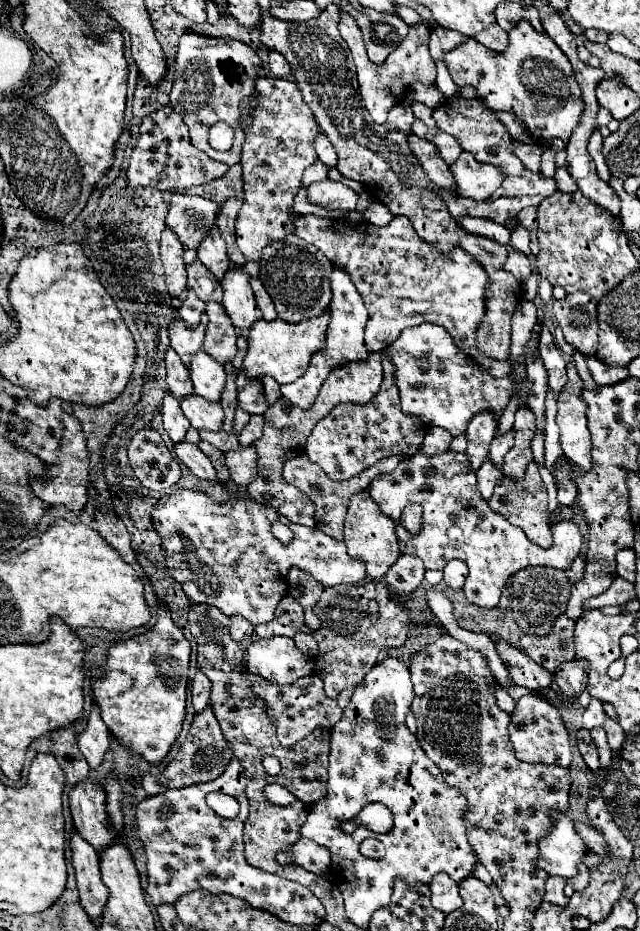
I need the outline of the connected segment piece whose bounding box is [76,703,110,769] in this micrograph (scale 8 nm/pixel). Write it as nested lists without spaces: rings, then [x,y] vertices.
[[[96,703],[90,709],[86,729],[76,735],[76,741],[78,741],[82,755],[86,757],[88,765],[90,765],[90,769],[96,769],[102,763],[104,753],[110,745],[110,731],[108,731],[106,723],[102,721],[100,707]]]

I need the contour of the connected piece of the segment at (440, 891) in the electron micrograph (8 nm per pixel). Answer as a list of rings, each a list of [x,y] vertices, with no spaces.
[[[436,873],[430,881],[430,891],[432,891],[432,905],[434,909],[440,909],[442,913],[452,913],[454,909],[462,907],[462,897],[458,893],[458,885],[450,875],[446,873]]]

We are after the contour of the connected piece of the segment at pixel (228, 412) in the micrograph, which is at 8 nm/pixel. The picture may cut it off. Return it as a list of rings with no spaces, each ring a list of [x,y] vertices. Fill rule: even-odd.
[[[226,361],[226,373],[228,373],[228,379],[226,379],[226,387],[222,391],[222,397],[220,397],[220,403],[224,407],[224,423],[222,423],[222,429],[224,431],[232,431],[234,427],[234,411],[238,407],[238,391],[236,391],[236,375],[238,371],[234,369],[232,361]]]

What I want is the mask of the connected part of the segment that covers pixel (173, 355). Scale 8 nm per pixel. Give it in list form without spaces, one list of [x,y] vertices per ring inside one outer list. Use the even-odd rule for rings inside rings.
[[[168,347],[168,351],[166,351],[166,371],[168,371],[168,375],[166,375],[168,391],[174,393],[174,397],[182,399],[182,397],[194,393],[188,367],[182,363],[182,359],[178,357],[178,353],[172,347]]]

